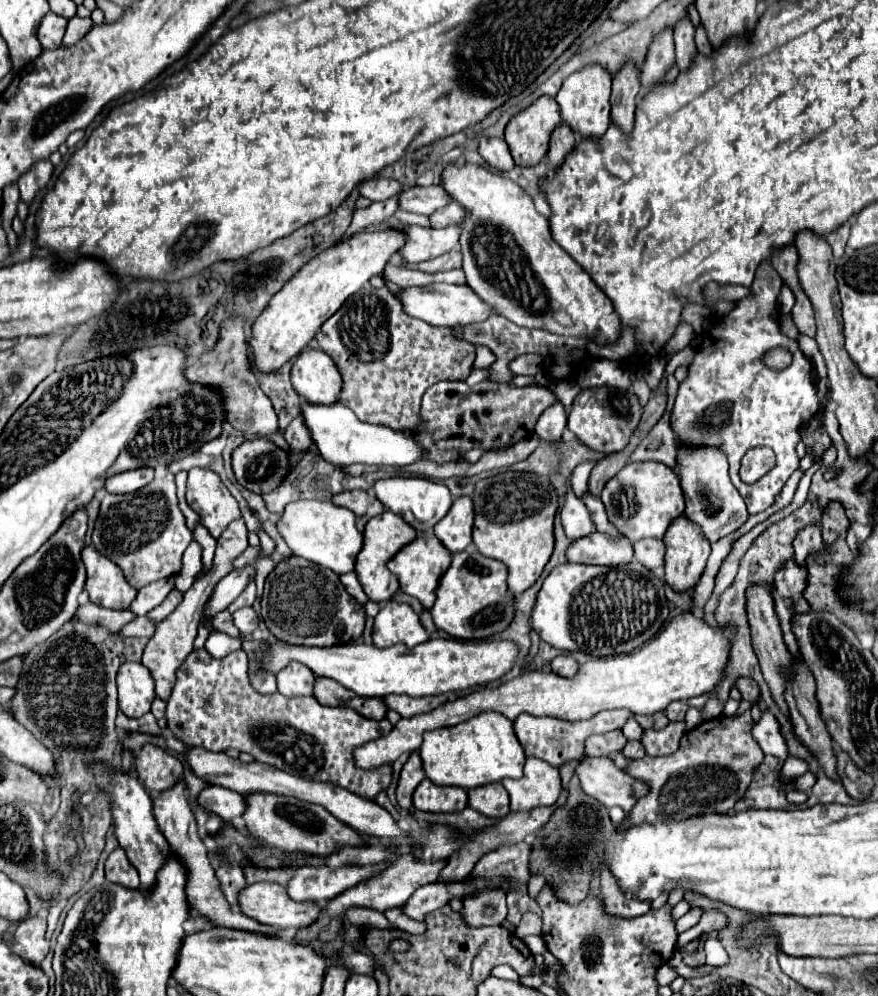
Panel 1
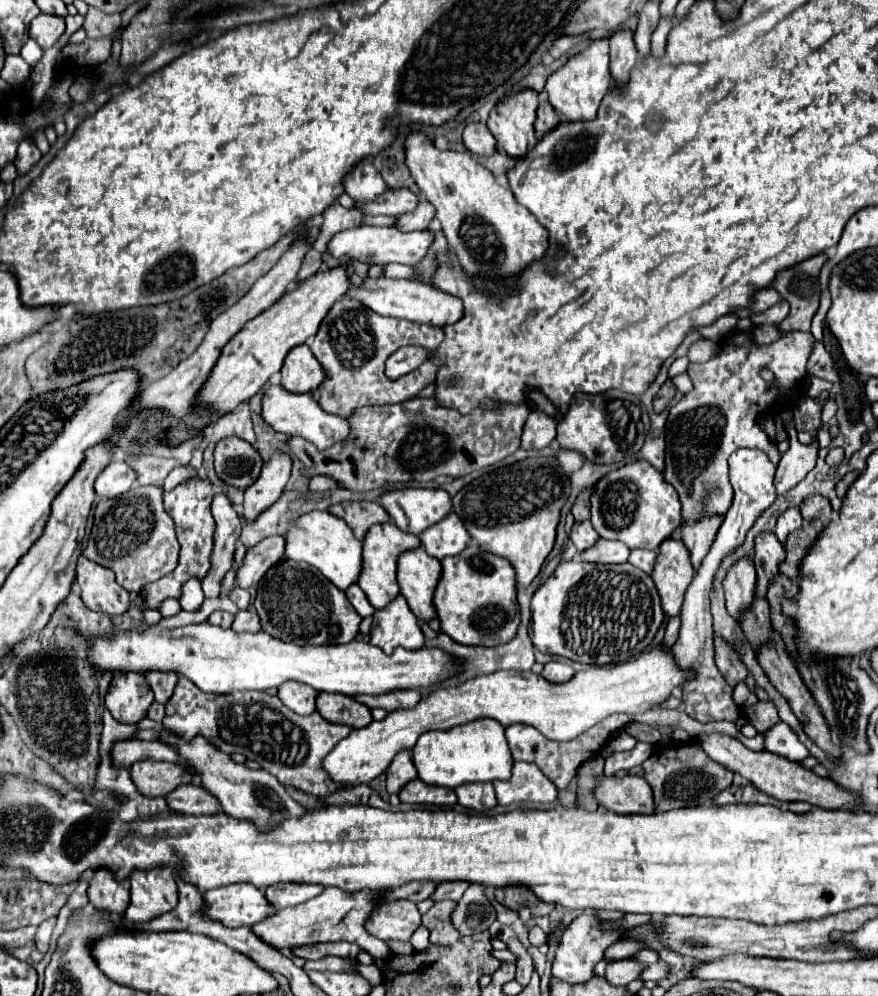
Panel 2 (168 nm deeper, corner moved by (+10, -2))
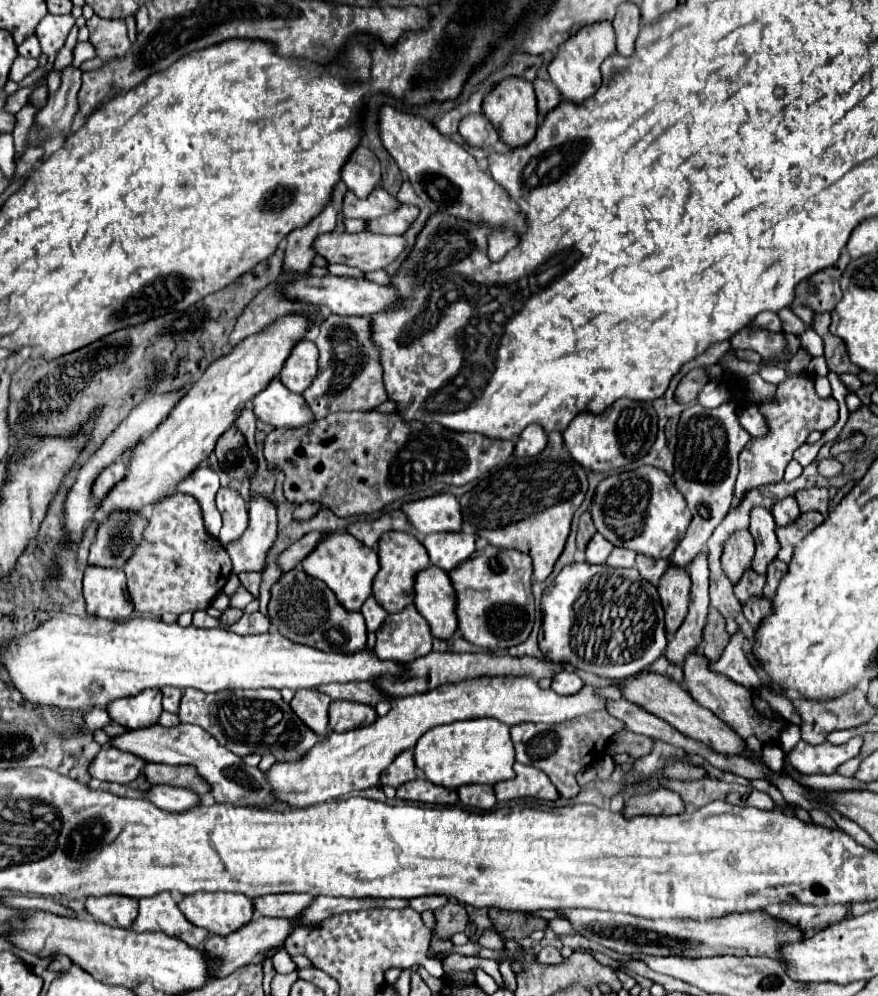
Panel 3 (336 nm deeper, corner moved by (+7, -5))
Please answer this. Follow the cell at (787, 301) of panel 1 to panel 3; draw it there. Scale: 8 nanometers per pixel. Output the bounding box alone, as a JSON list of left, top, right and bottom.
[778,307,808,335]

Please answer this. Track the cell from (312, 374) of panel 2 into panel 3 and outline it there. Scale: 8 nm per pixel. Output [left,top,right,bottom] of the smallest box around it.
[280,339,318,393]

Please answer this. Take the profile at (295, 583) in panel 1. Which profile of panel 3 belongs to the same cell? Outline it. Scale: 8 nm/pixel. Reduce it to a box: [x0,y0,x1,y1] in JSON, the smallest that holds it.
[268,569,366,653]

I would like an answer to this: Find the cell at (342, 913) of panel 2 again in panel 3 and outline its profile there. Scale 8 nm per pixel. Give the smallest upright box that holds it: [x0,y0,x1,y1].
[204,917,294,979]

